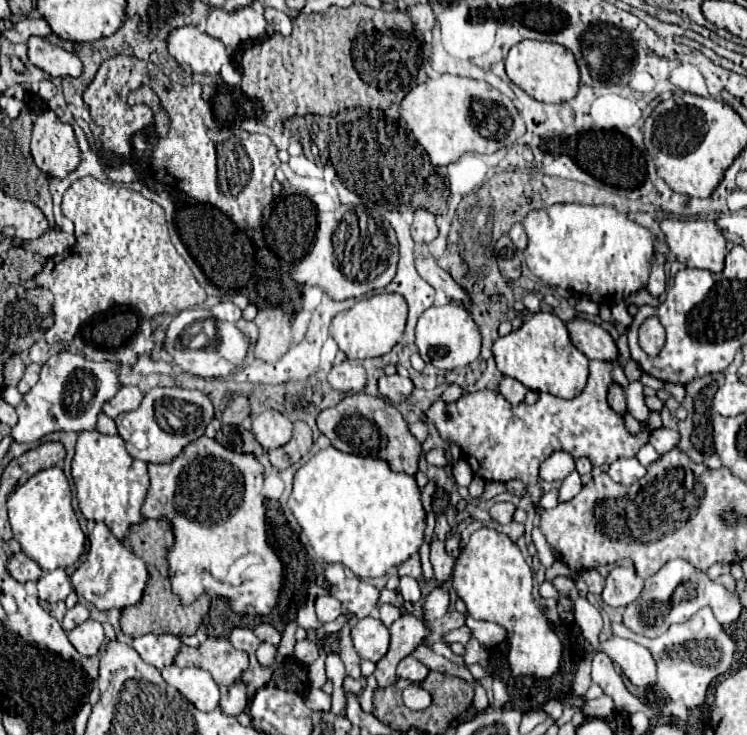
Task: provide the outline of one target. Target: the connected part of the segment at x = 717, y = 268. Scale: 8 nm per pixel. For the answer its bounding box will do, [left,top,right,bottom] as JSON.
[660,219,728,273]

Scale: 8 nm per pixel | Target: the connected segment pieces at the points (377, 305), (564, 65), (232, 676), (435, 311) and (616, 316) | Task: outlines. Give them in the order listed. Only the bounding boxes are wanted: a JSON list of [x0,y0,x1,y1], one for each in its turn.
[[330,293,408,361],[506,39,580,103],[198,639,248,685],[416,303,480,369],[611,301,632,328]]

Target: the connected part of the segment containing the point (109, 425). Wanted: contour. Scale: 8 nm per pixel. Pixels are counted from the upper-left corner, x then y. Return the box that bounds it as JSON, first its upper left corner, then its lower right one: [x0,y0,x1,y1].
[98,413,116,435]

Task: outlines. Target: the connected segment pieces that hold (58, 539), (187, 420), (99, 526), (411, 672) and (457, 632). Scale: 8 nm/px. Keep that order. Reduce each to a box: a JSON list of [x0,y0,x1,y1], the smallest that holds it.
[[8,467,86,571],[116,387,216,463],[70,523,148,611],[396,655,428,683],[442,625,472,643]]

